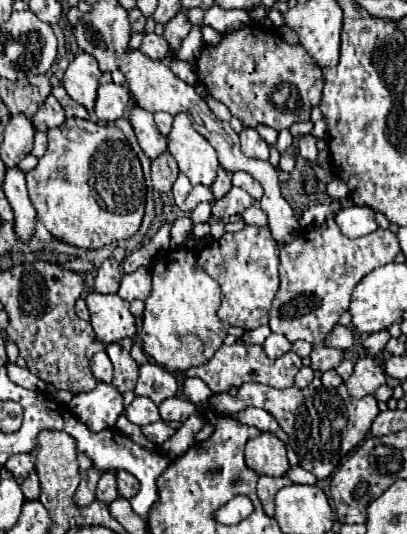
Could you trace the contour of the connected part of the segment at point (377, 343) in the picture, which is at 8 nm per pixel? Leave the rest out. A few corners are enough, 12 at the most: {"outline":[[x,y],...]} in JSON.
{"outline":[[388,330],[370,334],[362,346],[370,356],[382,354],[390,340]]}

